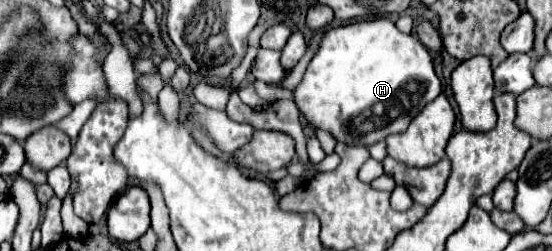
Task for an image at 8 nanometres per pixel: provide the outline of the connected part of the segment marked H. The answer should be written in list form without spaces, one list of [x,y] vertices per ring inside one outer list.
[[[381,17],[355,21],[347,26],[327,30],[319,52],[309,62],[303,80],[295,88],[295,104],[309,124],[331,132],[337,142],[371,146],[391,134],[403,132],[409,122],[441,94],[441,82],[433,68],[433,58],[419,38],[397,30],[395,22]]]

